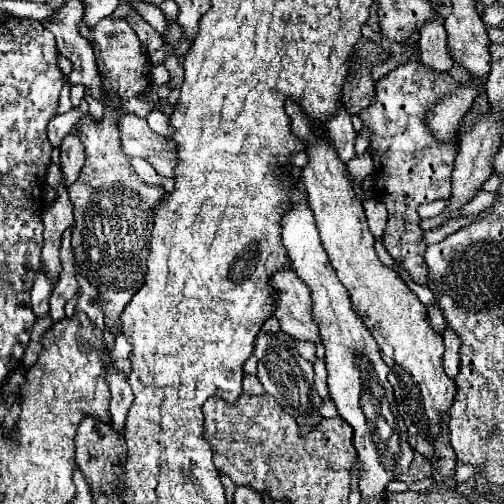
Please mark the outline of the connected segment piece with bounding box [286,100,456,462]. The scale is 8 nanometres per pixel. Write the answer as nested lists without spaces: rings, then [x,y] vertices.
[[[288,100],[286,108],[288,116],[292,118],[292,132],[308,142],[306,152],[310,160],[302,168],[300,178],[306,190],[308,206],[312,208],[312,214],[316,218],[322,246],[340,282],[350,292],[352,308],[364,320],[366,328],[380,348],[382,360],[390,368],[388,382],[394,388],[398,412],[408,428],[412,450],[420,452],[428,462],[432,462],[436,460],[432,442],[440,436],[442,416],[446,414],[446,410],[450,410],[456,396],[454,380],[450,380],[442,368],[442,336],[430,328],[424,304],[408,290],[398,272],[380,262],[374,250],[374,236],[368,230],[362,202],[356,198],[356,192],[346,178],[346,166],[338,160],[338,154],[330,140],[312,134],[312,124],[308,122],[308,118],[304,120],[306,114],[298,108],[296,102]]]

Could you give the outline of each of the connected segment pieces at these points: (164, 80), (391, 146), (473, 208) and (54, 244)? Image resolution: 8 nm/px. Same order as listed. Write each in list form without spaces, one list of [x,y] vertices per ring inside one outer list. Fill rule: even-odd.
[[[162,64],[152,68],[152,86],[158,88],[162,84],[168,84],[168,80],[170,80],[170,74],[168,74],[168,70]]]
[[[408,60],[376,82],[374,102],[358,114],[362,124],[372,132],[370,154],[376,164],[372,174],[374,196],[388,210],[384,246],[390,250],[392,258],[406,266],[406,272],[410,272],[410,278],[418,284],[428,282],[428,268],[424,264],[426,244],[422,240],[422,230],[418,226],[420,216],[416,210],[426,198],[428,202],[434,202],[450,196],[450,174],[458,152],[456,140],[454,144],[432,140],[432,134],[424,124],[424,112],[454,88],[458,88],[458,82],[448,72],[432,72],[418,60]]]
[[[480,190],[480,192],[476,194],[476,198],[474,198],[468,206],[464,206],[464,208],[462,208],[462,216],[476,216],[476,214],[480,214],[480,210],[484,210],[486,206],[490,206],[490,204],[492,204],[492,200],[496,198],[496,194],[498,194],[498,192],[488,194],[488,192]]]
[[[52,164],[48,168],[48,184],[56,188],[58,198],[52,206],[48,206],[42,212],[44,220],[44,248],[42,248],[42,264],[52,282],[58,282],[58,276],[62,272],[60,266],[60,240],[62,232],[74,224],[72,216],[72,202],[68,198],[68,190],[62,186],[62,172],[58,164]]]

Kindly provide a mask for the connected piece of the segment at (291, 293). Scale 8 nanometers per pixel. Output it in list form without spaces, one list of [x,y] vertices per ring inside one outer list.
[[[294,270],[274,274],[272,286],[274,284],[276,284],[274,316],[280,320],[280,328],[296,340],[318,344],[322,338],[318,324],[312,318],[310,288],[296,276]]]

